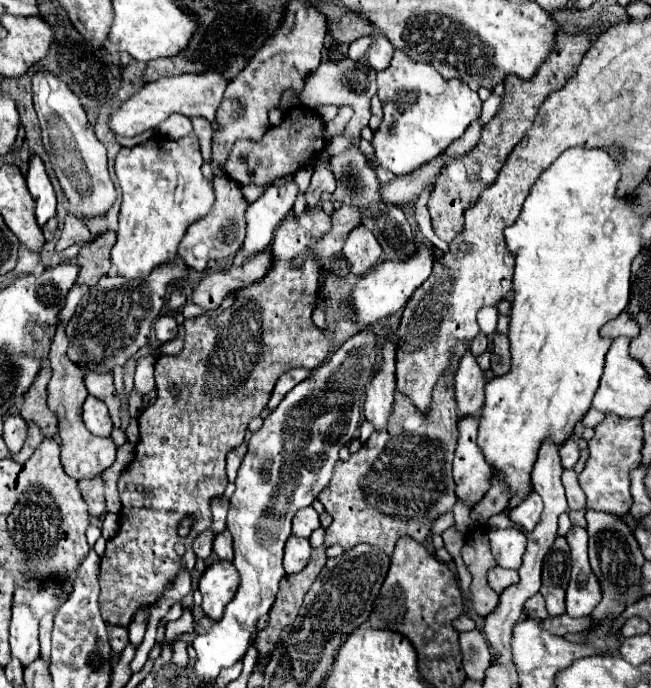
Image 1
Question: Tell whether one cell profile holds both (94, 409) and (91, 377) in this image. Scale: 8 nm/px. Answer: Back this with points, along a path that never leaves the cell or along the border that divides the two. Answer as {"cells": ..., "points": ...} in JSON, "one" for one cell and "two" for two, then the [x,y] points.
{"cells":"two","points":[[89,395],[99,398],[100,400],[102,400],[102,402],[104,402],[104,404],[106,404],[113,422],[113,426]]}

